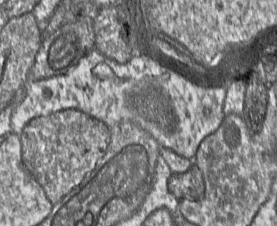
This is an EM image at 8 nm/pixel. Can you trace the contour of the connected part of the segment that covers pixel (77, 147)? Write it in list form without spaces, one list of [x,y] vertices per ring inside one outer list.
[[[64,109],[31,119],[19,135],[22,162],[54,205],[96,167],[106,153],[110,129],[102,121],[77,109]]]

